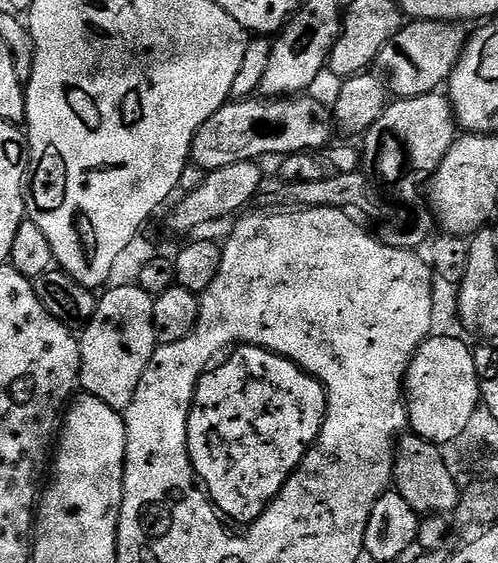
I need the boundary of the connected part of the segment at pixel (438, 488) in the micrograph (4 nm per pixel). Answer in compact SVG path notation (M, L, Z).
M412 433L402 435L401 438L397 440L396 444L397 454L393 457L393 487L401 494L403 501L407 501L407 505L411 505L411 509L415 509L418 515L422 517L445 517L450 514L448 511L456 512L461 501L461 491L459 490L459 486L457 487L458 476L452 471L451 468L448 467L446 452L442 450L438 444L428 443L423 437L419 437L418 435Z

